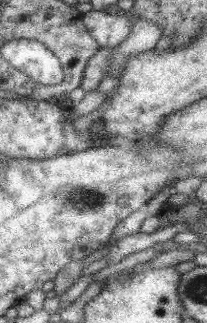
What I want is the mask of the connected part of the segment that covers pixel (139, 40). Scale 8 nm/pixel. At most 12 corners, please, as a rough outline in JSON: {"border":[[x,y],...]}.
{"border":[[145,18],[131,26],[128,38],[109,47],[105,76],[119,82],[129,56],[152,50],[163,30]]}

